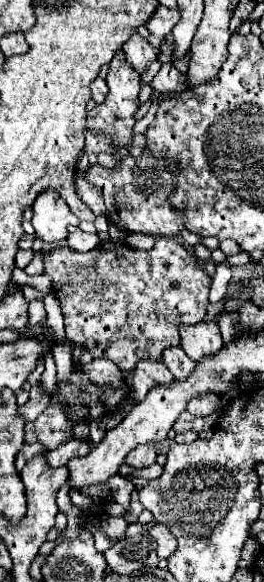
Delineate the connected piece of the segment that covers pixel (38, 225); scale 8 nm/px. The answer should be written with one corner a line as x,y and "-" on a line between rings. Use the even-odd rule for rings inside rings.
43,190
35,204
33,204
33,228
35,236
43,238
45,242
57,242
67,238
67,226
79,226
79,218
71,214
67,202
55,190

